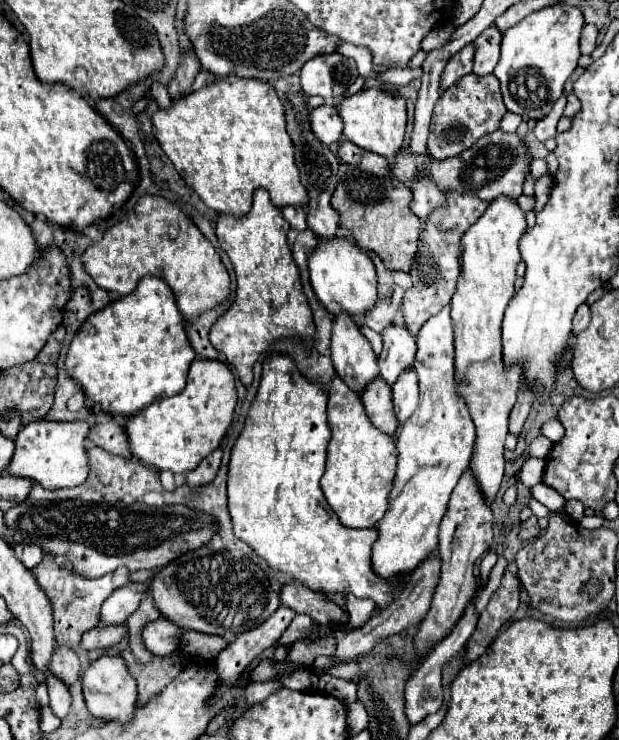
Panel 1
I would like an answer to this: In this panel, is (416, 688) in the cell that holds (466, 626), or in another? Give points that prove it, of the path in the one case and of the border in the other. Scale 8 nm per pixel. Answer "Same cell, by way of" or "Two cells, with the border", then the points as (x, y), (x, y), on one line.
Same cell, by way of (420, 677)

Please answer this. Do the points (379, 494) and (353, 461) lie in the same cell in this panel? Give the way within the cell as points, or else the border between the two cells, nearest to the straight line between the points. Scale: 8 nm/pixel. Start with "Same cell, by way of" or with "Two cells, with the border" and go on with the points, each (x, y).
Same cell, by way of (377, 497), (350, 483)

